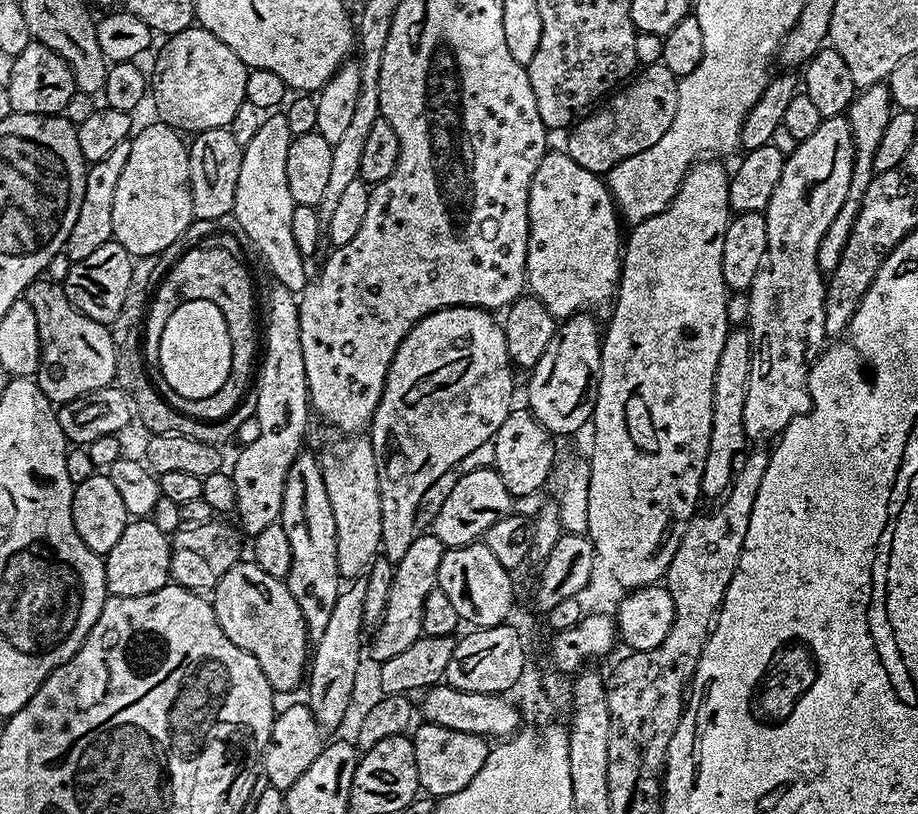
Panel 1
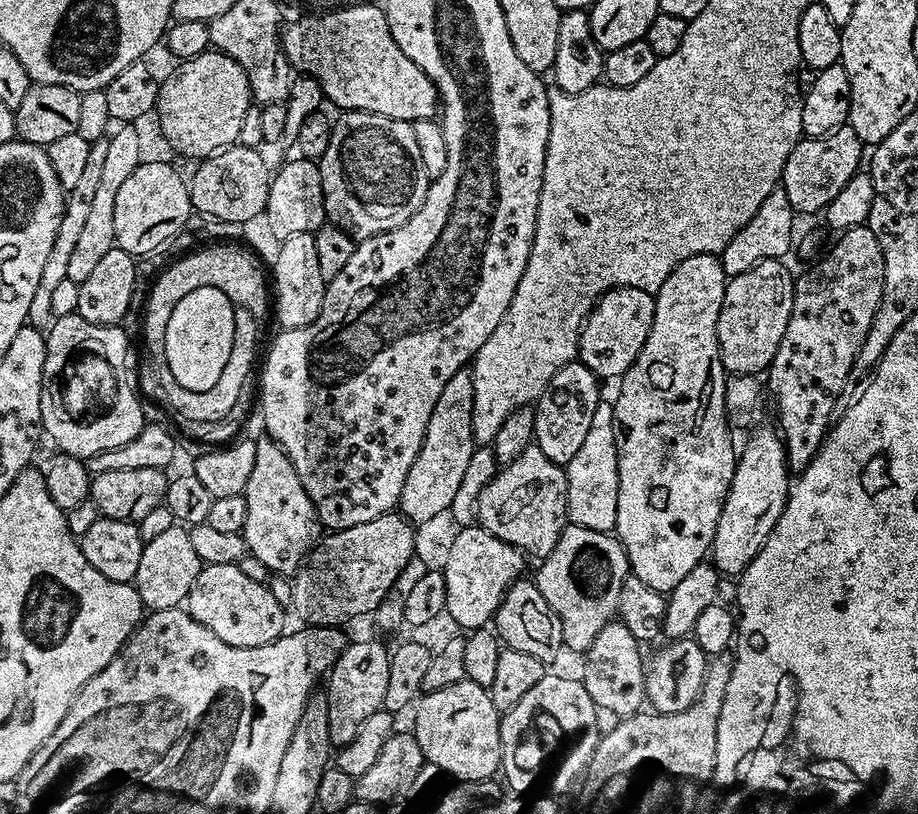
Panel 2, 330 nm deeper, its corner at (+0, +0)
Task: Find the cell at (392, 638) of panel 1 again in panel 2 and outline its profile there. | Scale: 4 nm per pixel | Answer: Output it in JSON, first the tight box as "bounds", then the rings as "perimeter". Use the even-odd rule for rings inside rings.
{"bounds":[442,526,526,630],"perimeter":[[[479,526],[461,527],[448,550],[442,569],[447,615],[452,615],[453,622],[461,624],[464,630],[485,627],[495,617],[512,581],[523,573],[520,571],[526,561],[525,553],[494,538],[494,534]]]}

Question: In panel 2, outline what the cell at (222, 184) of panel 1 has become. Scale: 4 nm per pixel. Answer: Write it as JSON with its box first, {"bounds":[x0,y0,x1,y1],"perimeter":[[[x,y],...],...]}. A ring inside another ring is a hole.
{"bounds":[190,146,270,226],"perimeter":[[[229,146],[201,159],[196,173],[190,176],[193,209],[201,216],[243,226],[255,216],[263,217],[268,206],[270,168],[268,172],[262,153],[254,148]]]}

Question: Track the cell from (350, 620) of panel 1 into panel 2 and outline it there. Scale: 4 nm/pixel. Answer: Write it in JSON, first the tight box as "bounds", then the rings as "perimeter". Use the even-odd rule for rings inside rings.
{"bounds":[398,371,478,525],"perimeter":[[[458,371],[446,386],[442,386],[442,394],[438,394],[438,402],[434,402],[430,422],[426,422],[426,438],[422,438],[422,450],[418,450],[418,458],[414,458],[414,466],[410,466],[410,474],[406,474],[406,482],[402,486],[398,511],[413,525],[420,525],[436,514],[449,511],[454,494],[465,477],[466,466],[478,447],[472,436],[473,410],[471,371]]]}

